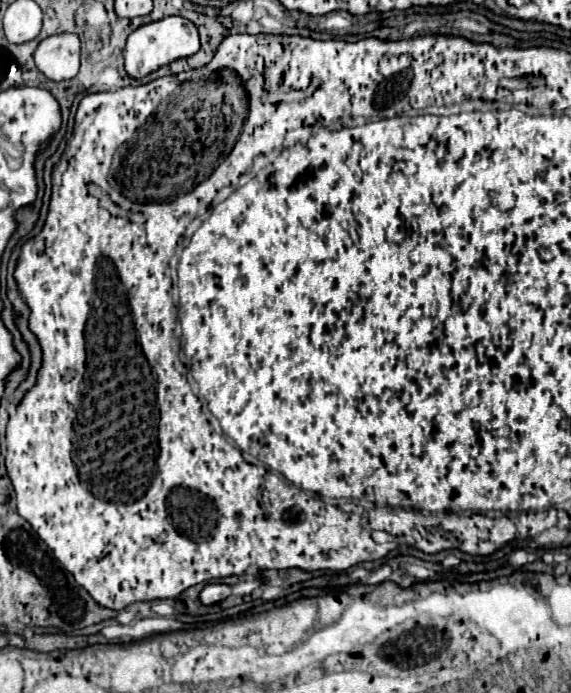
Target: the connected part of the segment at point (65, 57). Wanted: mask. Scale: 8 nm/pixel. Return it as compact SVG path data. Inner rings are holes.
M75 34L45 38L35 52L35 66L53 82L75 78L79 72L79 38Z

